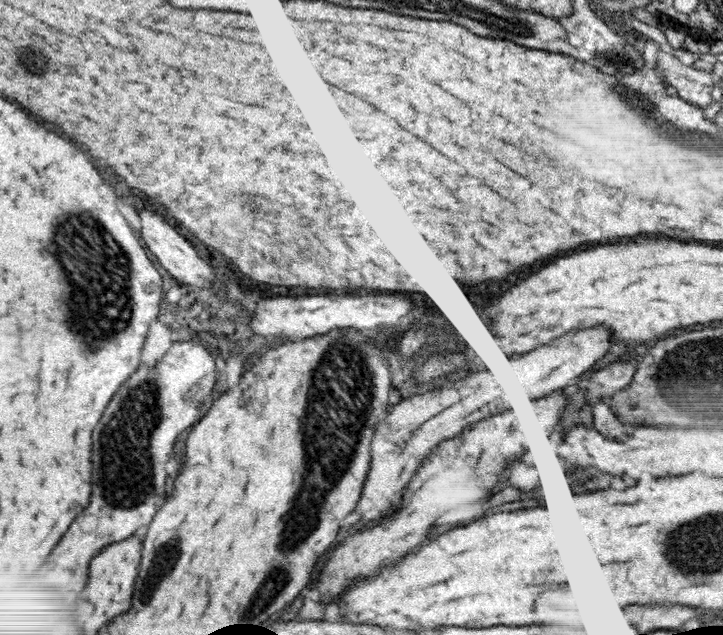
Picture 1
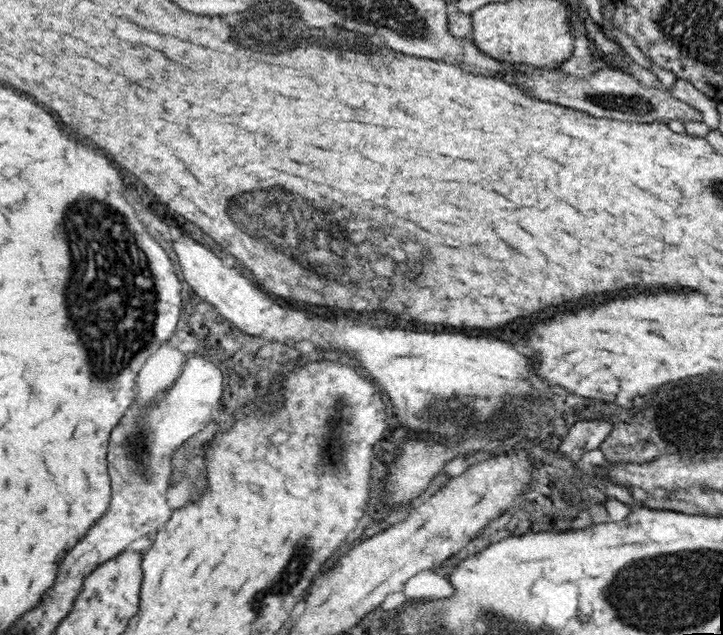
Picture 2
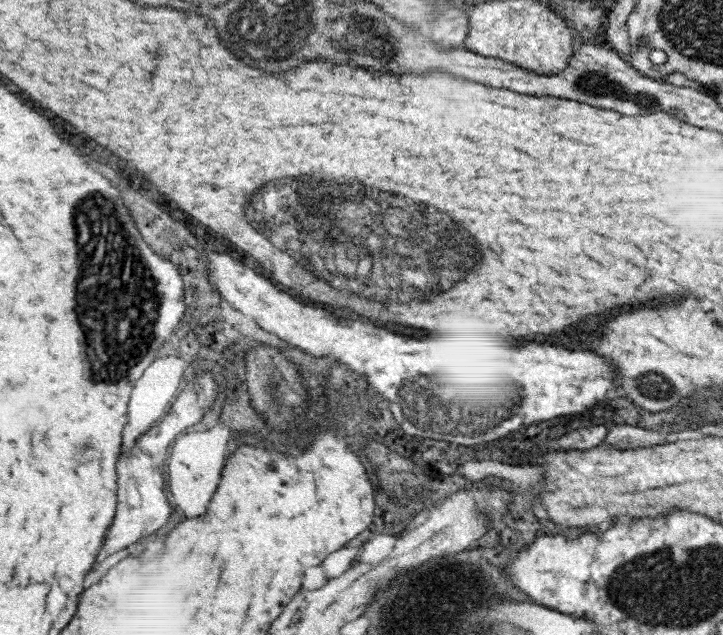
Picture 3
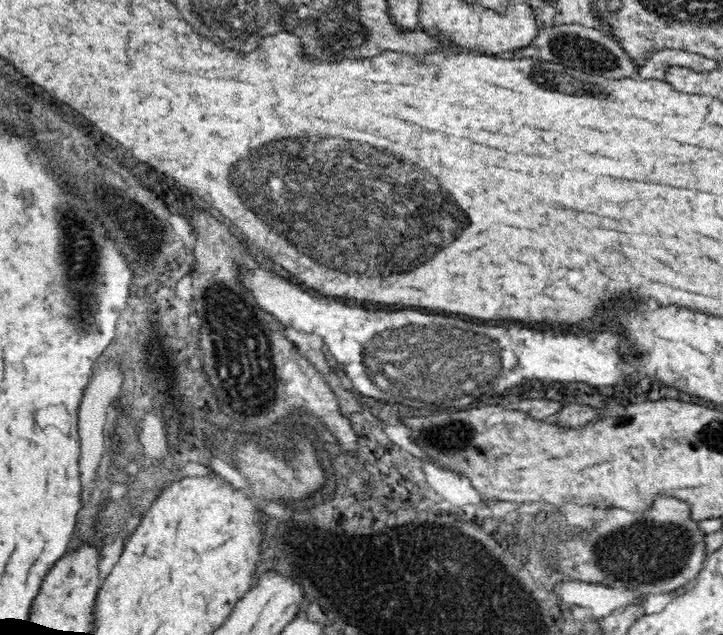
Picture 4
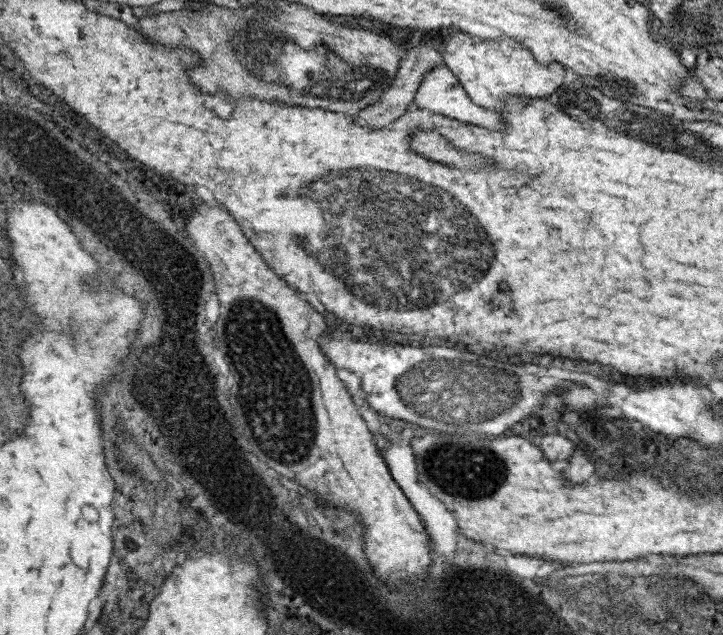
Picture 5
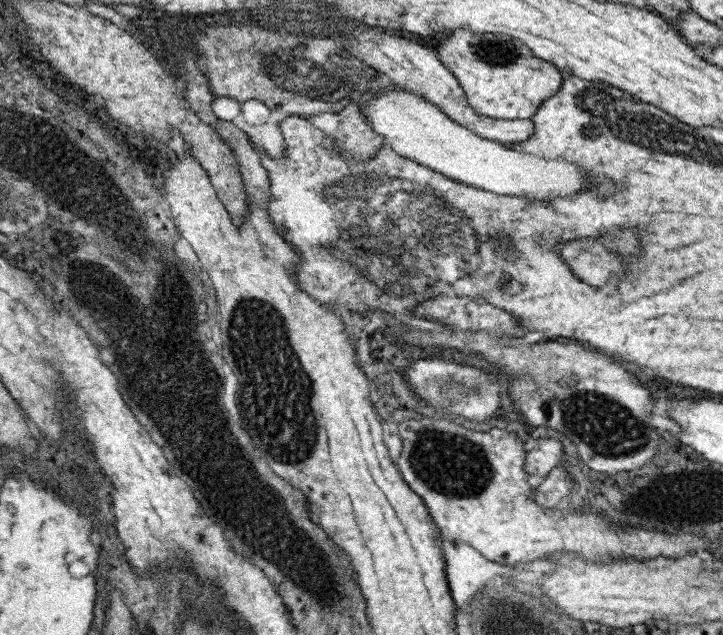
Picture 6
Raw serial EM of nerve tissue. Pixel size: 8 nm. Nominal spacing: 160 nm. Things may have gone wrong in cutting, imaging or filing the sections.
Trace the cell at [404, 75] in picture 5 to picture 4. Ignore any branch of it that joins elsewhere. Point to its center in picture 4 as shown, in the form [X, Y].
[406, 6]

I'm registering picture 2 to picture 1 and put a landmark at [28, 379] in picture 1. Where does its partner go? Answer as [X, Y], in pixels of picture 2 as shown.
[45, 375]

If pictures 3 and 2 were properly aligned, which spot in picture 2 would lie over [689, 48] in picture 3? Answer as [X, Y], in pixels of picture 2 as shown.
[683, 55]

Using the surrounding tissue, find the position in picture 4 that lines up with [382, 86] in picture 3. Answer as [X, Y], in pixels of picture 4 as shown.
[351, 51]

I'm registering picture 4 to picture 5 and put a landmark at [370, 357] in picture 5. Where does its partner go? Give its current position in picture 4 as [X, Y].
[339, 322]

